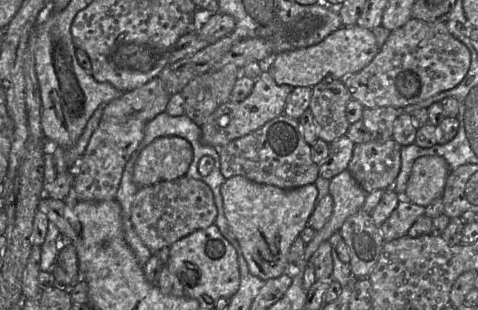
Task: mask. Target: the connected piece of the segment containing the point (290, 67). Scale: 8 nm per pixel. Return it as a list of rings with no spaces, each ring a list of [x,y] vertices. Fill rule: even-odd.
[[[357,24],[342,26],[316,45],[276,54],[269,73],[278,85],[313,87],[325,78],[343,80],[359,72],[373,60],[379,50],[380,46],[370,29]]]

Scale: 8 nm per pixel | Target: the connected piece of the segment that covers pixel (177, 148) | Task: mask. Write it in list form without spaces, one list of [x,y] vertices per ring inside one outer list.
[[[161,137],[140,153],[133,171],[133,181],[145,187],[186,175],[193,160],[191,144],[179,137]]]

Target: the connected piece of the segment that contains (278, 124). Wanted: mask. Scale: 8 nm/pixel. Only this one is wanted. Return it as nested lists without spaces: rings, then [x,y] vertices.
[[[285,114],[270,120],[260,129],[235,139],[218,149],[220,171],[225,179],[245,177],[258,184],[294,189],[314,184],[319,167],[312,160],[311,146],[305,141],[298,120]]]

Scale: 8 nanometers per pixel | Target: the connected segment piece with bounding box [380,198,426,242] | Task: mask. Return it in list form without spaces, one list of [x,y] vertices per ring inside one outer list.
[[[401,198],[390,217],[380,226],[385,242],[407,235],[414,222],[426,212],[425,207]]]

